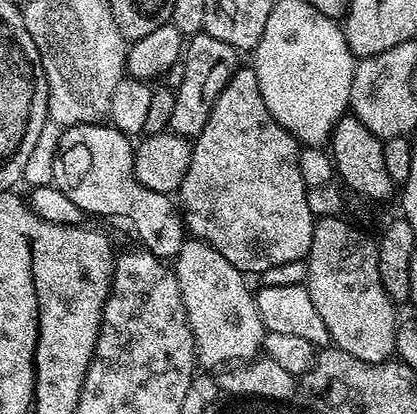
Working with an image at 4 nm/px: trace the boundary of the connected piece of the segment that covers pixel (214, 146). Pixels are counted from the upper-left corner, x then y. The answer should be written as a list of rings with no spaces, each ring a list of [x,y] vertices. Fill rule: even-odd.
[[[244,65],[237,66],[235,73],[230,77],[230,81],[226,85],[226,89],[222,89],[218,101],[214,101],[214,109],[210,109],[210,117],[206,121],[206,129],[202,129],[202,133],[196,136],[192,143],[190,165],[186,169],[186,177],[182,177],[182,185],[178,192],[178,203],[182,208],[185,228],[195,238],[202,239],[214,249],[218,249],[218,253],[222,253],[222,257],[226,257],[226,261],[230,261],[230,265],[234,265],[238,270],[245,273],[251,273],[251,271],[259,273],[270,269],[274,265],[286,265],[286,261],[307,260],[310,241],[314,237],[316,219],[310,211],[310,205],[307,204],[308,187],[302,181],[302,169],[298,169],[300,148],[301,144],[297,142],[295,136],[284,129],[270,115],[265,101],[260,96],[258,77],[253,68],[248,65],[246,67]]]

